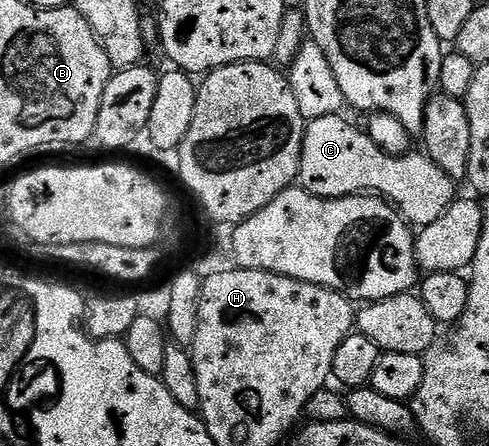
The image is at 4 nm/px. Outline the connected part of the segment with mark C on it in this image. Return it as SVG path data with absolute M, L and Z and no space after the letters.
M337 114L307 121L298 177L302 187L328 200L337 200L339 196L379 194L417 229L438 222L457 199L457 181L451 180L427 154L391 156L378 150L363 127L355 128L342 117Z

